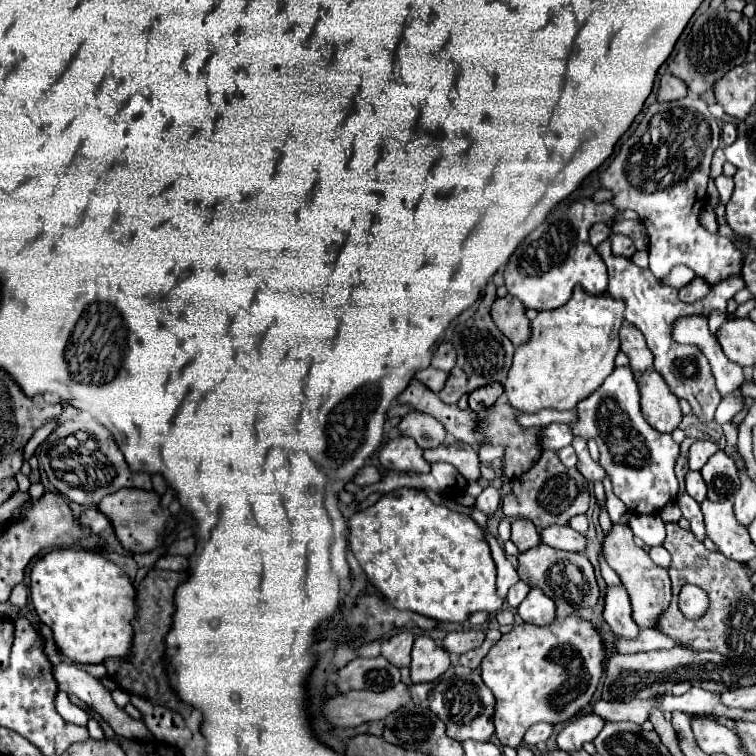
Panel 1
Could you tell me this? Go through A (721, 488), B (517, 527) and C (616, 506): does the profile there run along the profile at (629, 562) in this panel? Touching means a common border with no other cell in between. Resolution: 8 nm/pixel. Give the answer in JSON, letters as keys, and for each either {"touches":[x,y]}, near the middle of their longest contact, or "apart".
{"A":"apart","B":"apart","C":{"touches":[619,523]}}

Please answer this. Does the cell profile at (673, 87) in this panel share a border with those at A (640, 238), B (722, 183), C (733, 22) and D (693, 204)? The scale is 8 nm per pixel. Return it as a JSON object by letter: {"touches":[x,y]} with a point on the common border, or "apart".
{"A":"apart","B":"apart","C":{"touches":[680,79]},"D":{"touches":[673,100]}}

